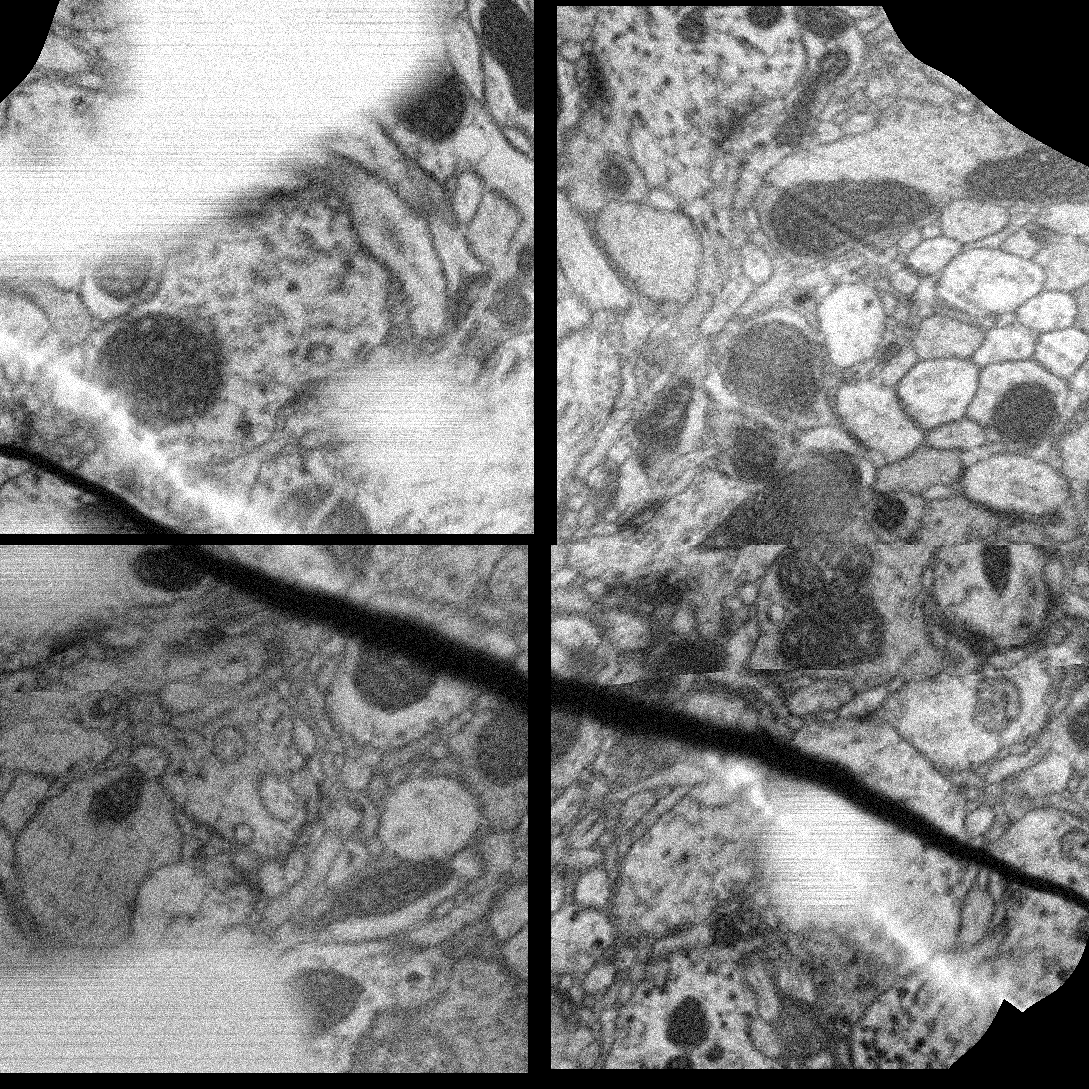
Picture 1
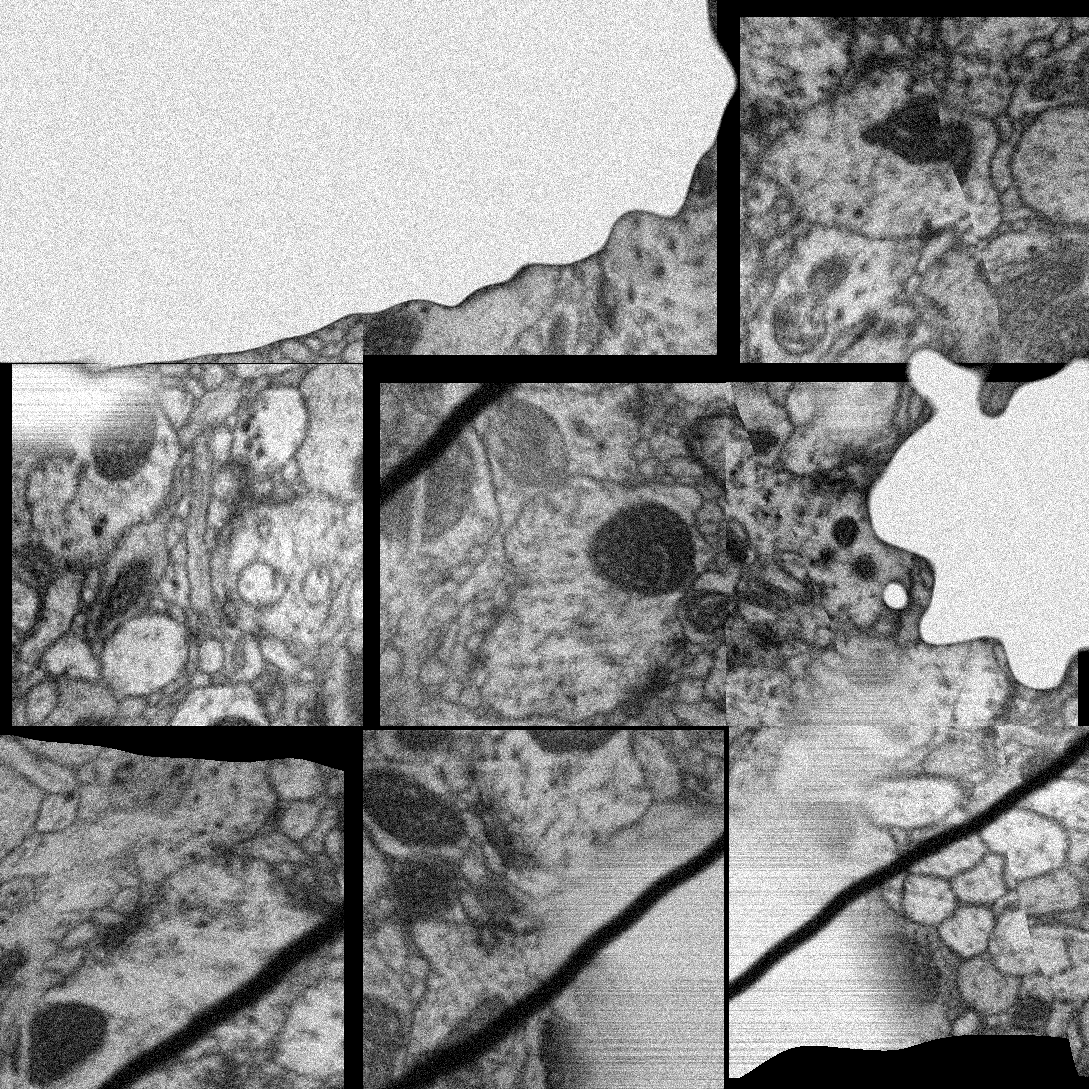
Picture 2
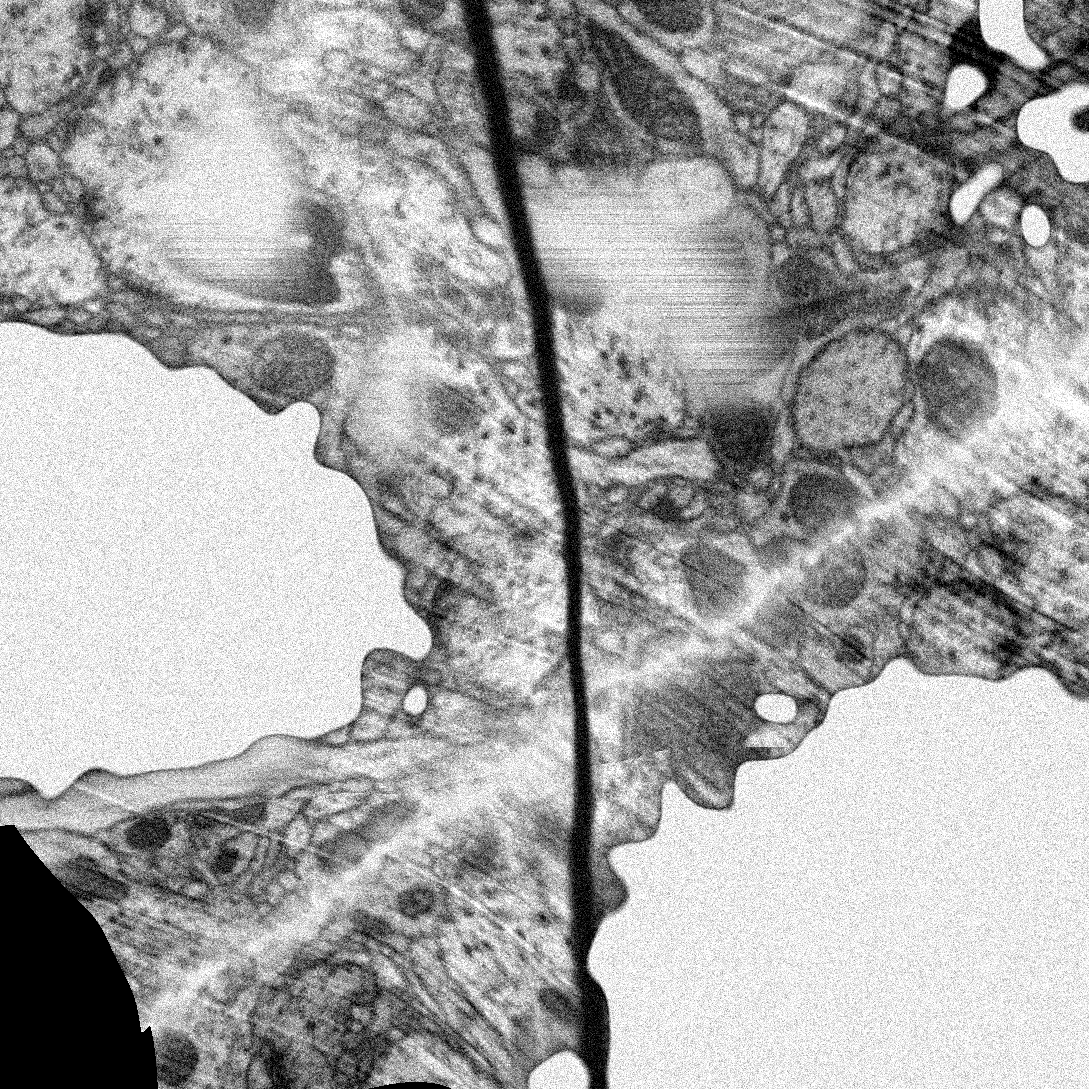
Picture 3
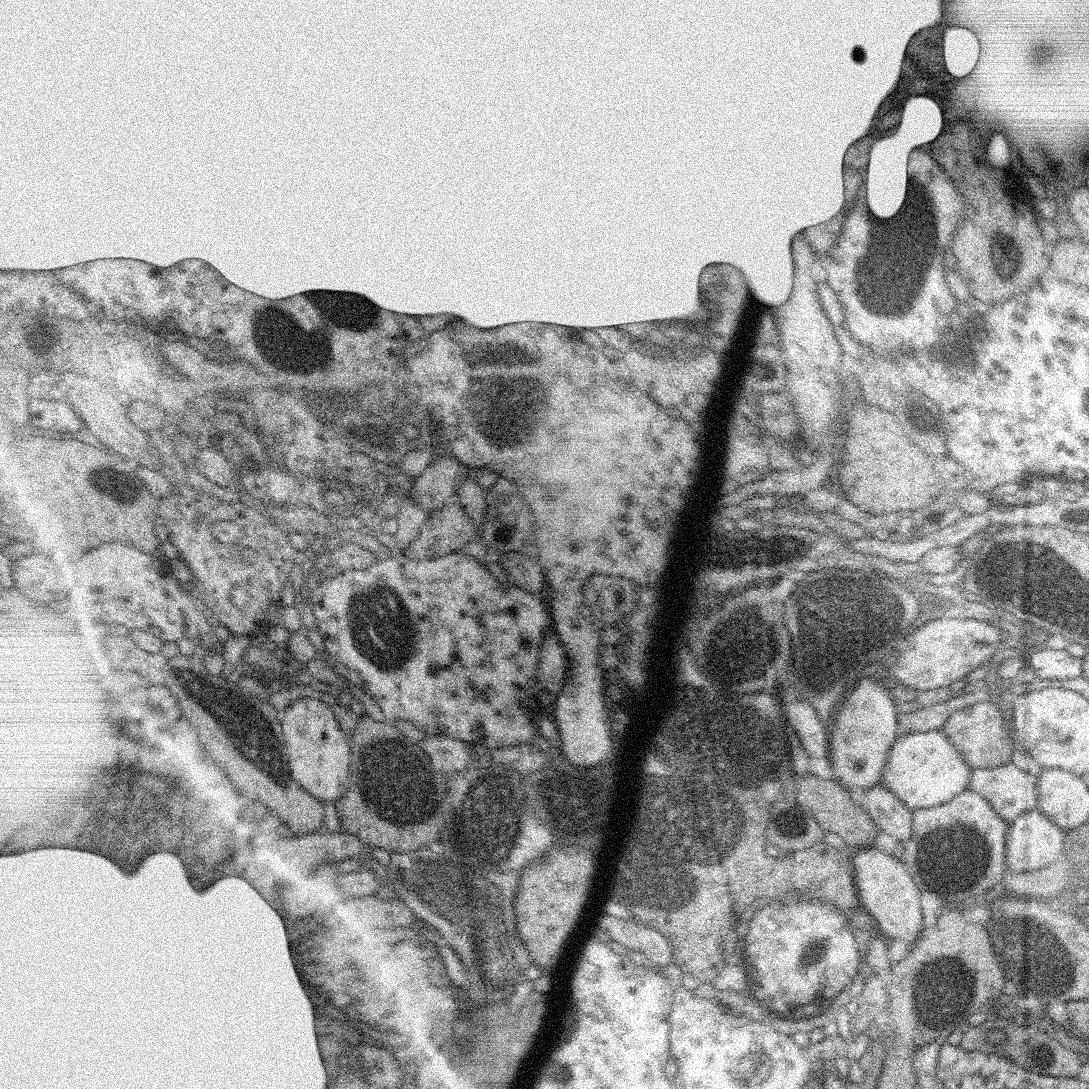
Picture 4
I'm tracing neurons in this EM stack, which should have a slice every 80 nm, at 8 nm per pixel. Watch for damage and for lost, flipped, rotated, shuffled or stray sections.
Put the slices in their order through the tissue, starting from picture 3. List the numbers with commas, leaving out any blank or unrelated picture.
3, 4, 1, 2

